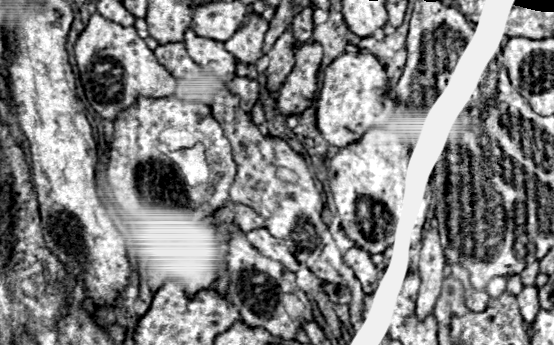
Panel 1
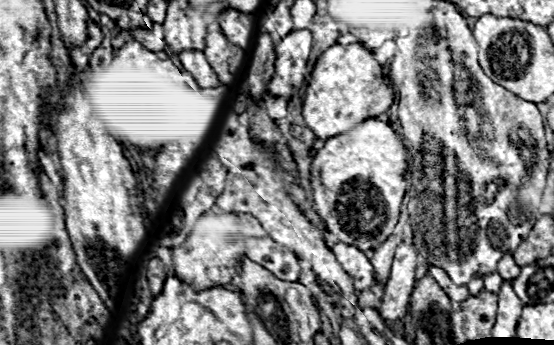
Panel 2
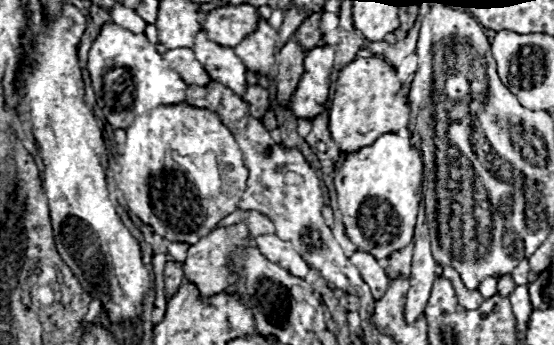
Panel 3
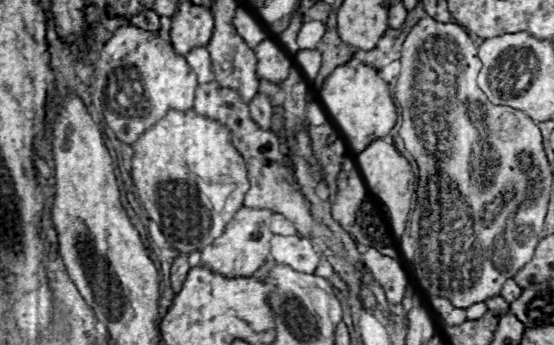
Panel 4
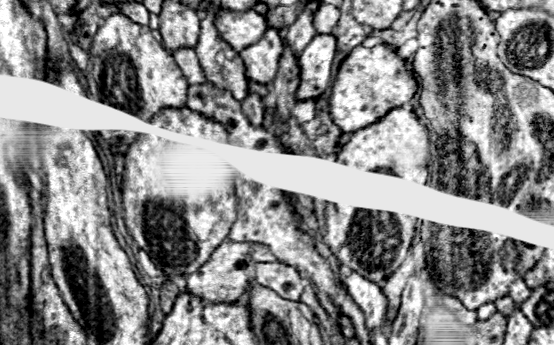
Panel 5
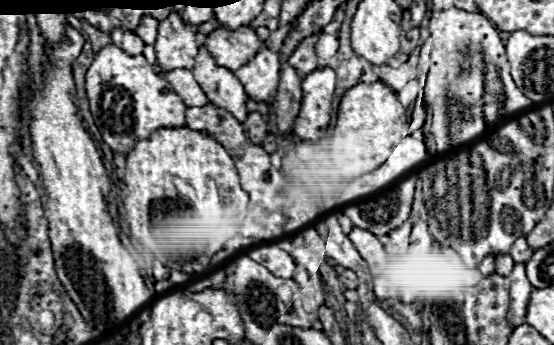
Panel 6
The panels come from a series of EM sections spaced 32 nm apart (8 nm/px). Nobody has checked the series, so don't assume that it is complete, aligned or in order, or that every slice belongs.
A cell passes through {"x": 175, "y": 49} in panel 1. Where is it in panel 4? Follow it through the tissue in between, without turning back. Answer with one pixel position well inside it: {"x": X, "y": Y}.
{"x": 198, "y": 60}

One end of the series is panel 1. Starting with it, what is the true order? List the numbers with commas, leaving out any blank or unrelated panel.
1, 3, 6, 2, 5, 4

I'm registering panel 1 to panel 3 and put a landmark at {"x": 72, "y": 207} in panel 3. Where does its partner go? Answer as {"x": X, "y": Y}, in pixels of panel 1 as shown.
{"x": 61, "y": 202}

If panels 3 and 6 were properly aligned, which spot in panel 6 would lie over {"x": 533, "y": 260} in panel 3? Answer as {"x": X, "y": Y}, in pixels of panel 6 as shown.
{"x": 531, "y": 235}

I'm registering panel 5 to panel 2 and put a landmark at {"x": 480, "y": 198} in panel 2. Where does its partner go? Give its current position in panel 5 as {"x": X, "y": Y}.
{"x": 499, "y": 195}

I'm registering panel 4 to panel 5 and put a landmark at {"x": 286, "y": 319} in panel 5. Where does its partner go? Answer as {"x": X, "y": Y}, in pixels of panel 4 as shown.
{"x": 302, "y": 291}

